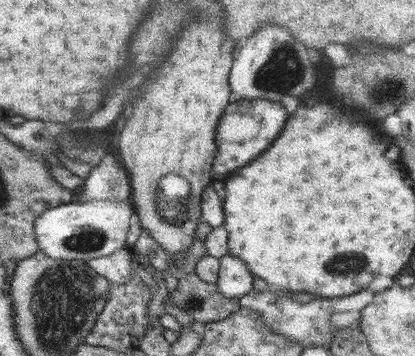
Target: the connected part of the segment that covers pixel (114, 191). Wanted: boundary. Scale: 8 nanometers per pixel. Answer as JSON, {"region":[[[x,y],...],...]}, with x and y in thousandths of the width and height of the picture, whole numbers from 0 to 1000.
{"region":[[[263,427],[222,472],[205,500],[200,528],[183,542],[183,570],[219,565],[292,565],[313,559],[311,492],[287,458],[287,444]]]}

